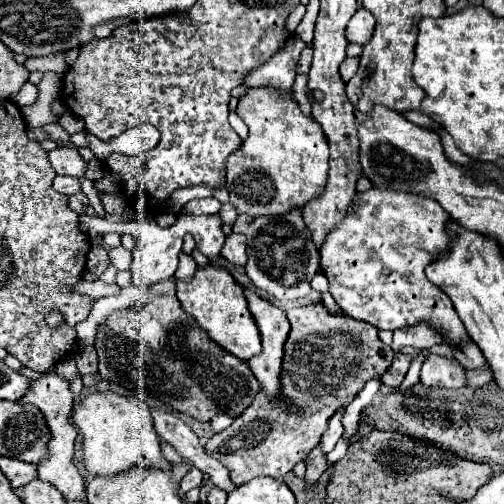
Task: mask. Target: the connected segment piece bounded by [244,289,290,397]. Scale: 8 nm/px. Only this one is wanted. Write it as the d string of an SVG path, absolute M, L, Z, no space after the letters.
M244 289L244 295L248 297L248 309L252 309L252 317L256 317L256 325L260 329L260 337L262 337L262 351L252 357L248 361L252 373L256 375L256 379L260 381L260 385L266 389L266 393L270 397L280 397L280 367L282 367L282 355L284 355L284 343L286 343L286 337L288 337L288 331L290 331L290 323L286 319L286 313L276 307L274 303L258 297L254 291L250 289Z

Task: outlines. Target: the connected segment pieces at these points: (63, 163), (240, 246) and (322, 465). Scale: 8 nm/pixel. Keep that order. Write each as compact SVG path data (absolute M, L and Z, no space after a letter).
M56 147L48 153L48 159L58 175L72 175L72 177L84 177L86 161L78 153L76 147Z
M236 233L228 235L224 241L224 249L220 249L220 255L234 265L246 265L246 237Z
M316 447L308 457L306 457L306 473L304 473L304 483L306 485L316 485L322 477L322 473L328 469L326 455Z

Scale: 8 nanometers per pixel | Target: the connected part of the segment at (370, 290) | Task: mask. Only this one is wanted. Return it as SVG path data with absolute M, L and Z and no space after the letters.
M370 187L368 191L356 191L348 213L328 239L324 239L324 247L320 247L320 271L328 277L330 293L338 305L338 309L354 319L362 319L378 329L400 329L404 325L416 325L418 321L432 321L436 327L444 329L444 335L452 341L468 341L468 333L454 311L450 297L440 291L434 283L428 281L424 275L424 267L434 261L440 253L448 249L448 233L446 223L450 215L444 209L428 199L420 197L418 193L396 193L392 189L376 189Z

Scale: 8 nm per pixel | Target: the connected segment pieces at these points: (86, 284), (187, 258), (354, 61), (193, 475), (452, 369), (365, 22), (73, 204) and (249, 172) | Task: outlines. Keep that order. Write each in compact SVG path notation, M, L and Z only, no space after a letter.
M96 279L96 281L80 281L80 283L72 285L72 289L76 293L88 295L92 299L100 299L100 297L106 297L106 295L116 295L120 291L118 285L106 285L102 279Z
M180 253L180 265L178 265L178 271L174 277L176 279L192 279L194 269L196 269L196 261L192 259L192 255Z
M346 57L340 65L340 75L342 79L348 83L354 75L356 75L356 69L358 69L358 57Z
M190 469L190 471L184 475L182 483L180 483L180 493L186 493L186 491L190 491L190 489L194 489L194 487L200 487L200 483L202 483L202 473L200 473L198 469Z
M430 355L420 373L420 383L436 385L446 389L462 389L466 387L466 369L456 361L440 355Z
M358 9L348 27L346 27L346 37L350 43L358 43L358 45L366 45L374 33L374 27L376 27L376 19L372 17L372 13L368 9Z
M78 193L78 195L72 195L70 197L70 209L78 215L84 215L84 209L88 207L88 197L84 193Z
M252 87L240 97L236 113L250 129L248 139L226 161L226 187L230 191L230 203L238 209L238 213L246 213L250 217L282 215L290 209L302 209L312 197L324 191L328 177L328 141L320 125L312 117L304 115L292 97L280 97L276 89Z

